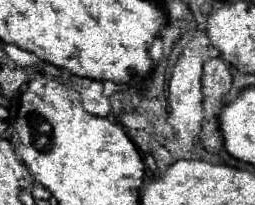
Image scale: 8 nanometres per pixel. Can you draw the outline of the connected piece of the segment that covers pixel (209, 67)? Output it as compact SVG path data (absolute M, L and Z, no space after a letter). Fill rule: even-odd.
M206 58L202 68L202 94L220 98L228 90L228 70L220 58Z

